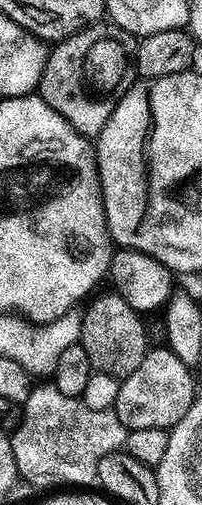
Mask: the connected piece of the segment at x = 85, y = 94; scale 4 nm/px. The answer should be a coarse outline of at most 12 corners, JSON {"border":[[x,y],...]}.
{"border":[[110,21],[47,52],[37,88],[97,137],[137,81],[136,36]]}

